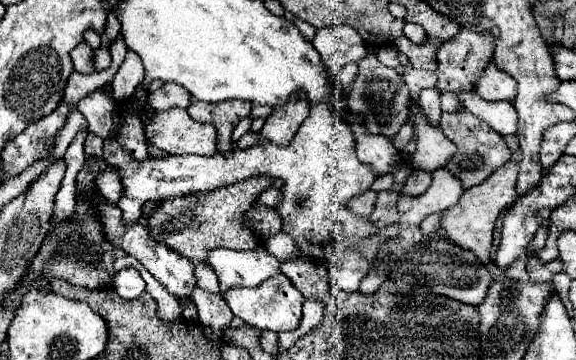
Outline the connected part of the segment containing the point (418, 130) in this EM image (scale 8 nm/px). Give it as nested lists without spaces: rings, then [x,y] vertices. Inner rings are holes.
[[[411,101],[411,111],[409,115],[413,117],[413,125],[415,125],[415,141],[417,141],[417,149],[411,155],[411,163],[415,169],[421,171],[429,171],[433,173],[435,169],[447,167],[447,161],[455,155],[455,147],[453,141],[449,141],[439,127],[431,127],[427,123],[427,119],[423,117],[421,109],[417,107],[417,103]]]

